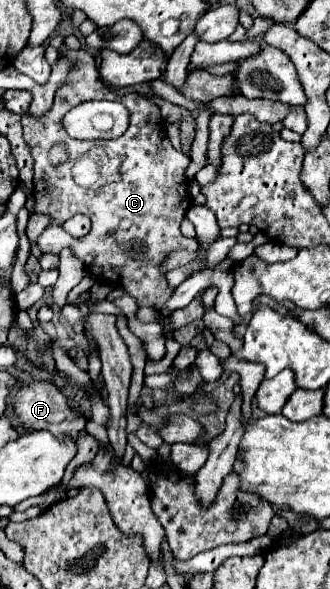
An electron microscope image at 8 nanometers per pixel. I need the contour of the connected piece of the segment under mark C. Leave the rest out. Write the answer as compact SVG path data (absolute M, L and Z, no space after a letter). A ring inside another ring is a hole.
M59 35L51 37L51 47L55 47L59 51L59 55L63 55L63 57L69 59L71 71L69 71L65 83L57 89L53 107L45 115L41 115L41 117L23 115L21 117L21 123L23 123L23 139L29 145L31 157L35 161L35 193L33 193L33 197L35 197L35 213L47 215L51 219L51 225L39 235L37 245L39 245L39 249L43 253L55 253L55 255L61 249L69 247L85 263L85 267L95 277L103 277L103 279L109 279L109 281L117 283L119 287L125 287L125 291L135 297L135 301L137 301L139 307L159 309L171 297L171 293L173 293L173 289L169 289L169 285L167 285L165 271L161 267L165 255L171 253L171 251L175 251L175 249L187 249L189 252L196 252L199 249L199 245L197 245L195 239L187 239L179 231L179 223L185 219L187 207L191 207L191 197L189 197L189 191L187 191L189 181L183 175L185 173L185 167L189 165L189 157L183 155L183 153L179 153L169 143L167 133L165 133L165 127L163 127L161 111L159 111L159 107L153 101L149 101L147 97L139 95L139 93L117 95L117 93L105 89L105 85L99 81L99 69L95 65L93 53L89 53L85 49L79 49L79 51L67 49L65 47L65 41ZM91 99L119 101L119 103L123 103L131 111L131 125L125 131L125 135L121 135L119 139L113 139L113 141L105 141L105 147L109 147L113 153L119 153L119 155L125 157L125 161L121 165L121 179L115 181L115 183L97 185L97 187L95 187L95 183L91 183L93 181L91 175L95 175L95 173L91 173L89 153L85 157L81 157L83 155L83 149L91 149L91 141L77 141L77 139L69 137L67 131L63 129L63 123L61 123L63 117L65 117L65 113L69 109L73 109L75 105L79 105L83 101L91 101ZM51 143L65 143L69 147L69 161L67 163L57 165L57 167L53 167L49 163L49 155L47 153L51 149ZM75 213L83 213L83 215L87 215L93 221L91 233L87 237L83 237L83 239L73 239L63 229L63 223L69 217L73 217Z

